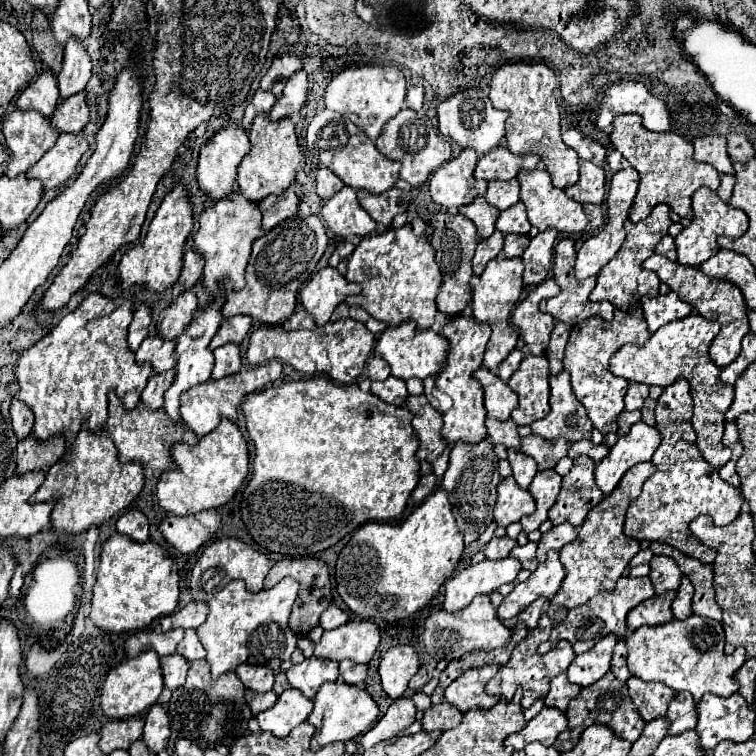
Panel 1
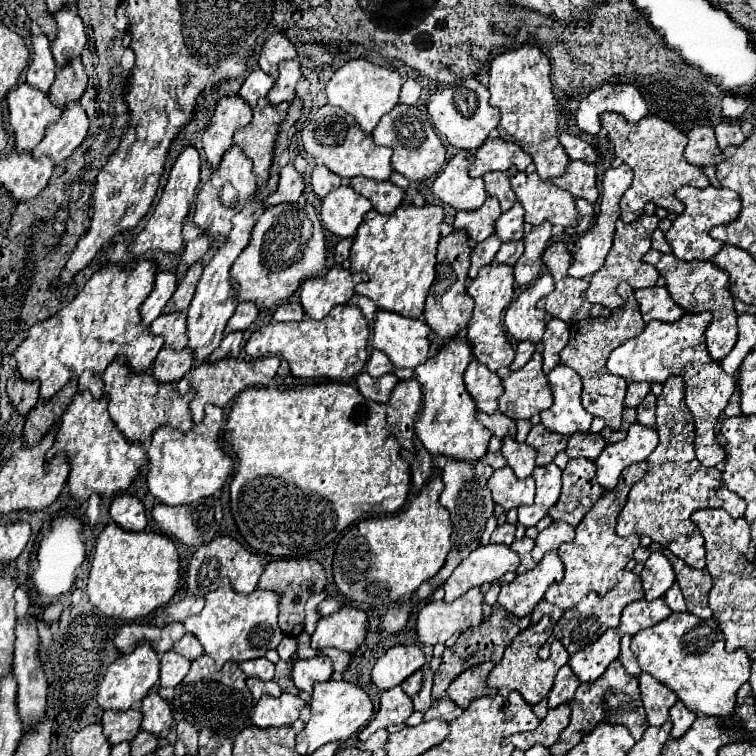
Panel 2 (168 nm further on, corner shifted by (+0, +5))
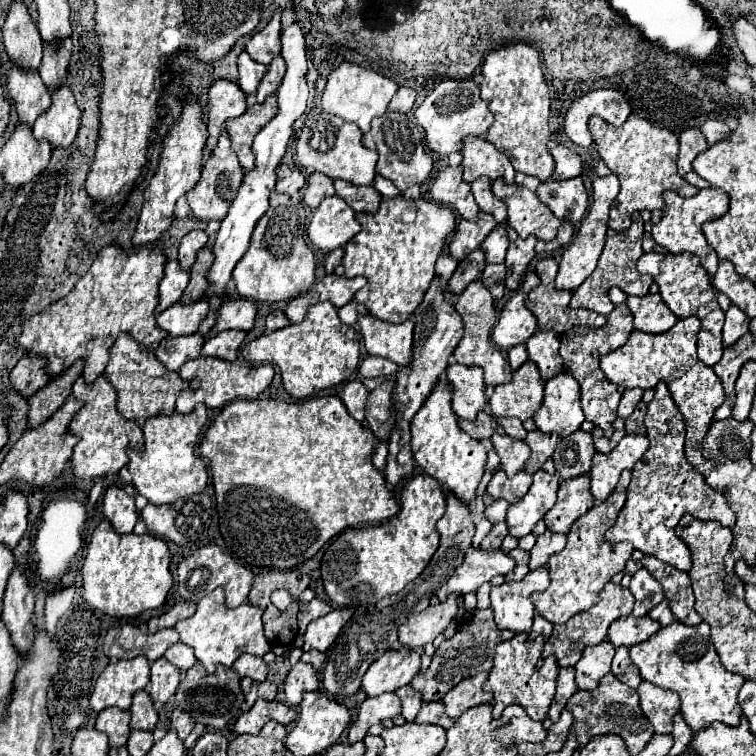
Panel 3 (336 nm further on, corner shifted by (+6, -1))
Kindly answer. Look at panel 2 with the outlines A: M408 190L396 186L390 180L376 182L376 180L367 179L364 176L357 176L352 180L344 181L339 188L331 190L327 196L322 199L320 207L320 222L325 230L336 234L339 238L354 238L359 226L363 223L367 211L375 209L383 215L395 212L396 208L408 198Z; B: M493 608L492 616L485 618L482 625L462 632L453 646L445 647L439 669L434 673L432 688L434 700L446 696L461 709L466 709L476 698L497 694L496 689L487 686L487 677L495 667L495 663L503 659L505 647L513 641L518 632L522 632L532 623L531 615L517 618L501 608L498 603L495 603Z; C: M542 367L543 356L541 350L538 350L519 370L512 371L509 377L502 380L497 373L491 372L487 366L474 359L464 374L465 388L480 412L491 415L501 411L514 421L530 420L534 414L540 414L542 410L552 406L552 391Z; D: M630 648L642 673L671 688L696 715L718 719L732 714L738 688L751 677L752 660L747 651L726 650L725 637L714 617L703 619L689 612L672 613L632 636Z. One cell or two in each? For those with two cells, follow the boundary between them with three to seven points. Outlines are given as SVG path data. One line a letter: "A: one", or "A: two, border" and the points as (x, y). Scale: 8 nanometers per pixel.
A: two, border (348, 181), (361, 194), (373, 208)
B: two, border (494, 663), (488, 660), (468, 667), (446, 688), (445, 695)
C: two, border (502, 380), (503, 393), (497, 401), (498, 410)
D: one

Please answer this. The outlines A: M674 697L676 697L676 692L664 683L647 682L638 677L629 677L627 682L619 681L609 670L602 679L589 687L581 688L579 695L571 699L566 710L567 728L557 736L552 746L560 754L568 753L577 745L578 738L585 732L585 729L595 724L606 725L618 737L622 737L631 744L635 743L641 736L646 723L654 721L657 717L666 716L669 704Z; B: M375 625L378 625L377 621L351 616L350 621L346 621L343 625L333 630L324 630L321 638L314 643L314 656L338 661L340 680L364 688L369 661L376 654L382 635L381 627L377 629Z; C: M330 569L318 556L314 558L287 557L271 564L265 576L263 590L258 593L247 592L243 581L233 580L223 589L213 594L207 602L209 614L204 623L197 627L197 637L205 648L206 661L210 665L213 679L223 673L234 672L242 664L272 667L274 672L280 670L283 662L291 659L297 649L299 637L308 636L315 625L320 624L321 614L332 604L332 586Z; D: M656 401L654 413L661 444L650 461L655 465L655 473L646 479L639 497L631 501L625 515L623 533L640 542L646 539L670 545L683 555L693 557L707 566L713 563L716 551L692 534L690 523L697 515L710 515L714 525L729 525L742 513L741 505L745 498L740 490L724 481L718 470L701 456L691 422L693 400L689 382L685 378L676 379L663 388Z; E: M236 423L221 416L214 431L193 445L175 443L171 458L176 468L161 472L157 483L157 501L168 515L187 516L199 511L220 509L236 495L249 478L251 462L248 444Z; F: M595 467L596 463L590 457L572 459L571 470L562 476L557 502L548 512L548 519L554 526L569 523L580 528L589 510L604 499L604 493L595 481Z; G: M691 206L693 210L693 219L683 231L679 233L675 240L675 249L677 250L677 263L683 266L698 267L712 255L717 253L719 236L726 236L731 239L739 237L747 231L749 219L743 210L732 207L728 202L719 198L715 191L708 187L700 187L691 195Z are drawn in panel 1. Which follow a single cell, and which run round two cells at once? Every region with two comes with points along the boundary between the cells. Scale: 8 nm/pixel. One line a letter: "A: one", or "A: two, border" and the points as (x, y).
A: two, border (626, 682), (628, 696), (636, 711), (646, 722)
B: two, border (338, 661), (348, 658), (355, 662), (367, 664)
C: two, border (263, 589), (287, 576), (297, 582), (298, 590), (287, 618), (287, 624), (297, 638)
D: one
E: one
F: one
G: one

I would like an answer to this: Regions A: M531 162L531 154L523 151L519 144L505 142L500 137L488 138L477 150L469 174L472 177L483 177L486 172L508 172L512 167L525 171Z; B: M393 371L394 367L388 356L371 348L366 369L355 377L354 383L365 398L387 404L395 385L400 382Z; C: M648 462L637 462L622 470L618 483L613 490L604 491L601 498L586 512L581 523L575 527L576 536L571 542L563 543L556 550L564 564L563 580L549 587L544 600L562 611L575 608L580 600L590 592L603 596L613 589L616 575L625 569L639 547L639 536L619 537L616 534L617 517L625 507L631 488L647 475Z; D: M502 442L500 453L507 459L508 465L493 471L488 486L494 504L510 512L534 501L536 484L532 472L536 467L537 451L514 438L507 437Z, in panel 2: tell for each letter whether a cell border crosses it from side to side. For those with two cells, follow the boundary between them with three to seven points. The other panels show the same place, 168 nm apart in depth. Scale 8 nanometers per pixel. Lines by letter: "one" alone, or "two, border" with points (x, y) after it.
A: one
B: two, border (365, 369), (372, 377), (392, 372)
C: one
D: two, border (508, 464), (510, 469), (519, 478), (531, 476)

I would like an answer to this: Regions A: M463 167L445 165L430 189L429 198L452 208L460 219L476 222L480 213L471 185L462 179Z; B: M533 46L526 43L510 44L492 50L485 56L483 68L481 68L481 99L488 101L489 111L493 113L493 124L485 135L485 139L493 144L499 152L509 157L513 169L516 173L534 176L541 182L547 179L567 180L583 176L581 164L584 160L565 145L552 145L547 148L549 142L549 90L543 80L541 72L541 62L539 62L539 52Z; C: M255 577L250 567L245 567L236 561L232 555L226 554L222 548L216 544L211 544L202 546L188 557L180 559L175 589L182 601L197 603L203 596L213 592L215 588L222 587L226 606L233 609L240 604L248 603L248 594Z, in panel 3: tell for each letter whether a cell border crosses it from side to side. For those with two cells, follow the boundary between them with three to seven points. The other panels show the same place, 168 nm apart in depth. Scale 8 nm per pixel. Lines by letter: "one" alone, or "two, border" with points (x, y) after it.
A: one
B: two, border (550, 148), (549, 152), (554, 162), (550, 178)
C: one

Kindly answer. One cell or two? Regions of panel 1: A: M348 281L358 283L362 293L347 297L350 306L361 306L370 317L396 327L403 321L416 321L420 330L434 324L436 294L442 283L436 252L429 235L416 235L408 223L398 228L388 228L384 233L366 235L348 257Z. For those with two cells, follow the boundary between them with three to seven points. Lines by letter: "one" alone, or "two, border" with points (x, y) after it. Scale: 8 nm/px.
A: one

